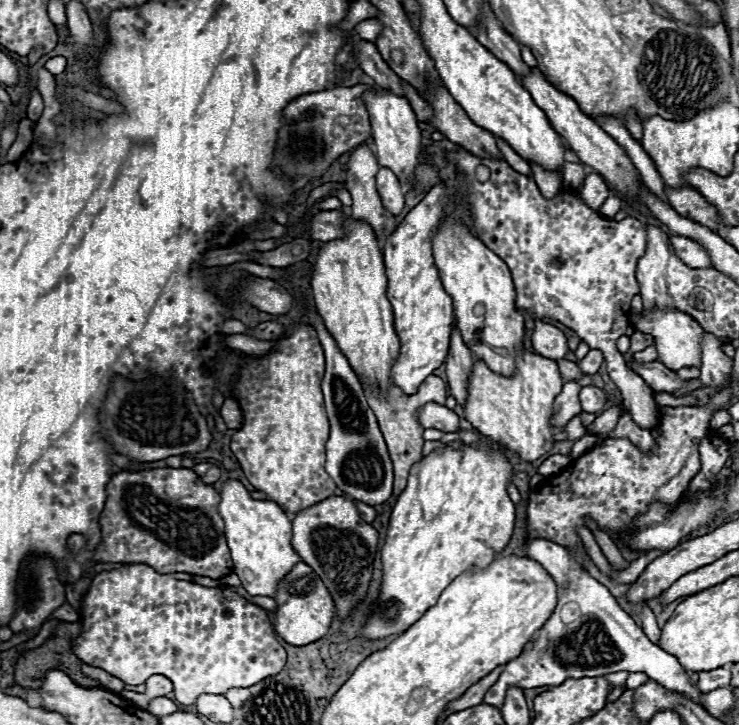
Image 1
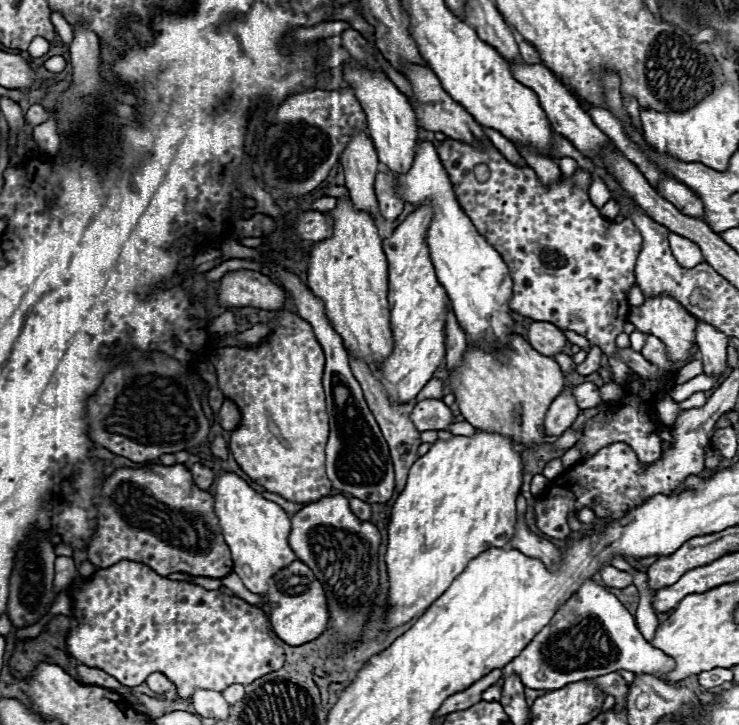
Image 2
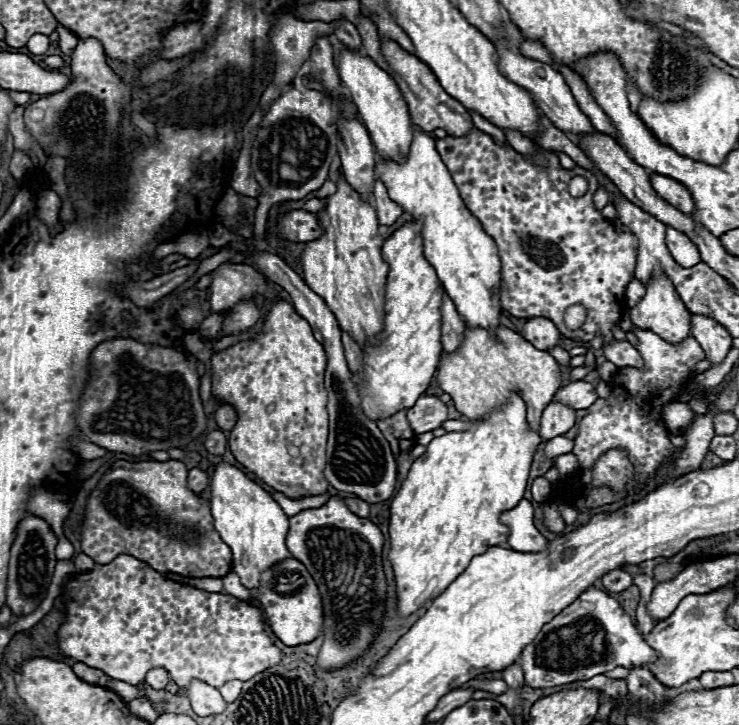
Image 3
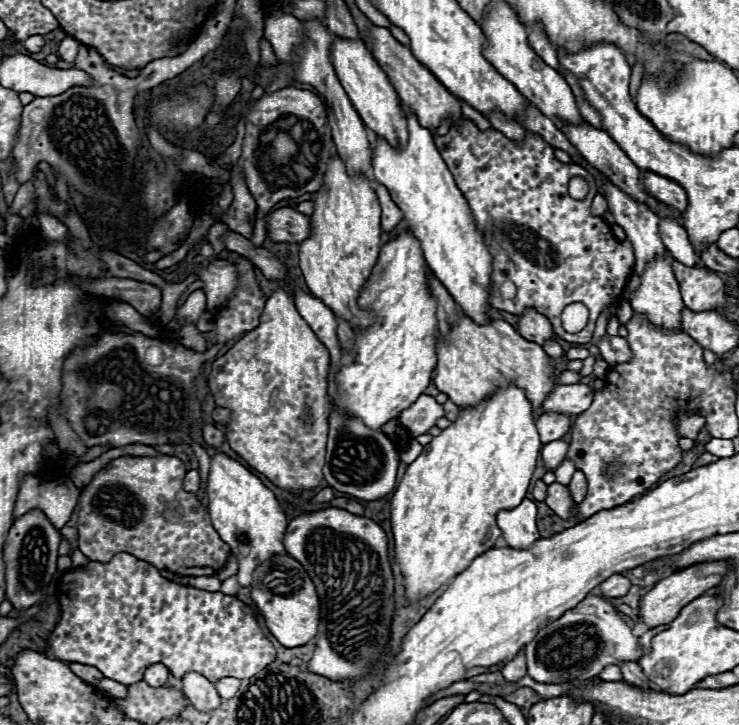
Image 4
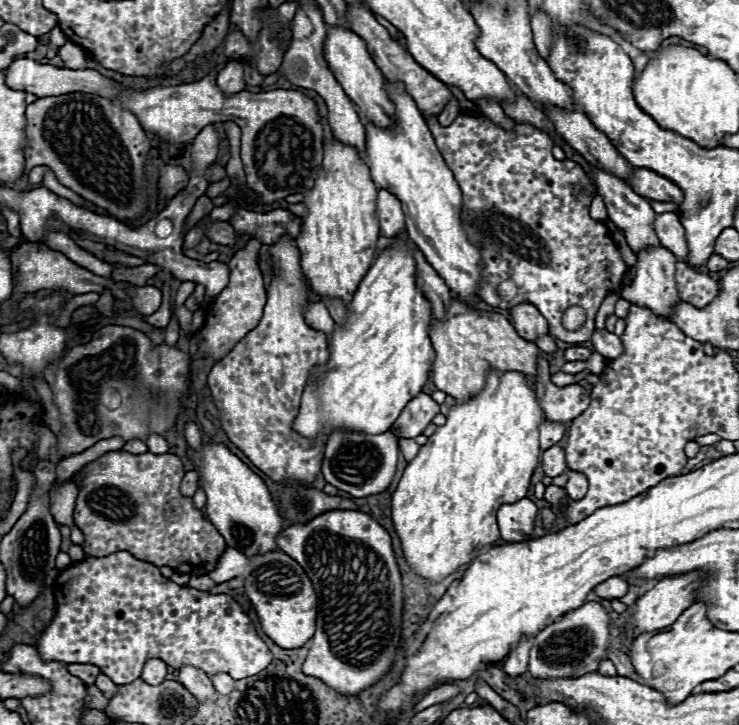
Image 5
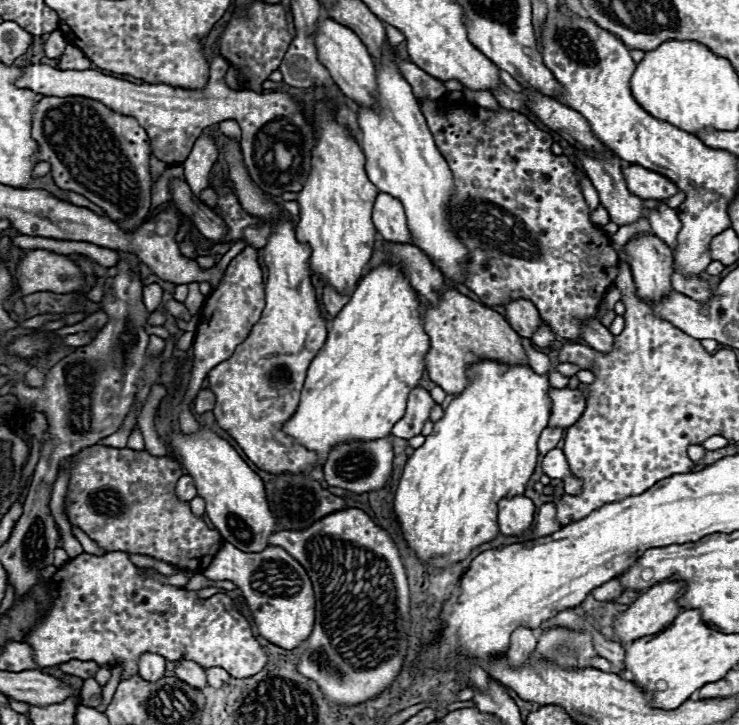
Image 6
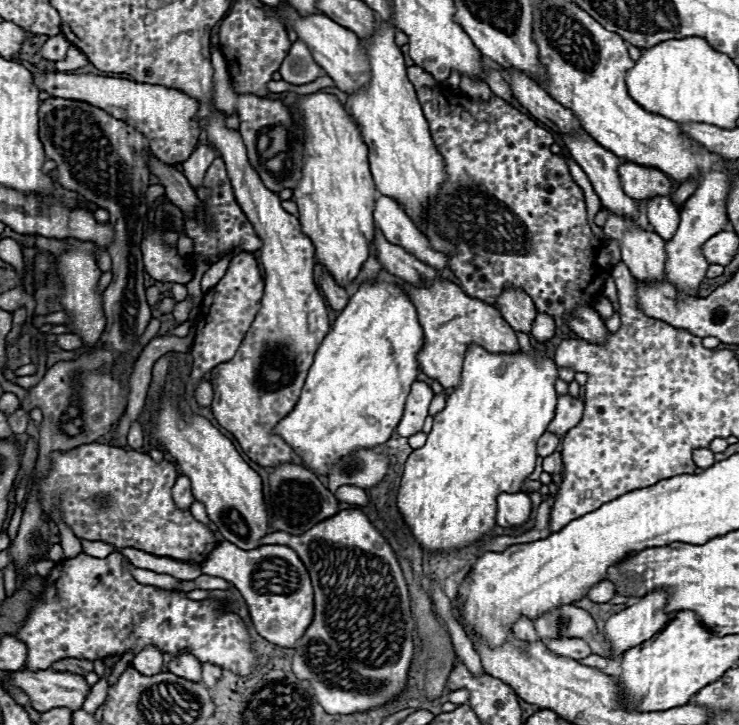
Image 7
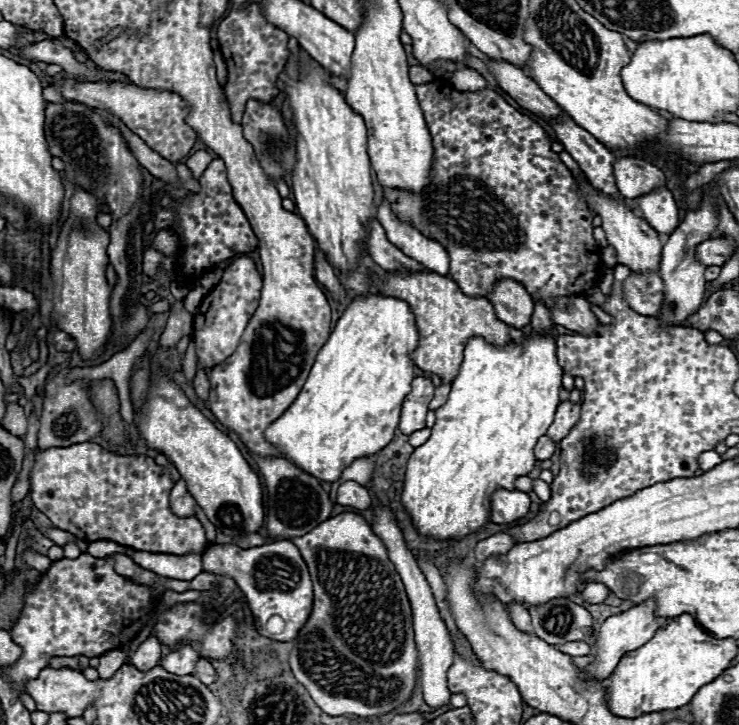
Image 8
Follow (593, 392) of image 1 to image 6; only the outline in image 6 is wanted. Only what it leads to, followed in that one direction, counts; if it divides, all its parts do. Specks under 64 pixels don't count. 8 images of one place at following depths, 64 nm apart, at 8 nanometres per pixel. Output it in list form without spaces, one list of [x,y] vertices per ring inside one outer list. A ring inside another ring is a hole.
[[[523,338],[522,344],[524,346],[525,352],[529,358],[529,363],[531,368],[540,375],[548,373],[552,367],[551,362],[547,355],[538,352],[533,348],[530,339]],[[550,388],[550,420],[548,426],[560,426],[568,428],[572,426],[586,408],[586,396],[582,390],[572,388]]]

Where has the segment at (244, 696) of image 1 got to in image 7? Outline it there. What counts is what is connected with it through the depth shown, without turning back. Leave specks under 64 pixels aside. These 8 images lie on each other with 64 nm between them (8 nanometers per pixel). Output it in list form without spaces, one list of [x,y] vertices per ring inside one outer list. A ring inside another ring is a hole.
[[[202,664],[202,682],[204,682],[204,686],[208,686],[208,688],[216,686],[218,680],[220,680],[220,676],[222,676],[222,668],[220,666]]]

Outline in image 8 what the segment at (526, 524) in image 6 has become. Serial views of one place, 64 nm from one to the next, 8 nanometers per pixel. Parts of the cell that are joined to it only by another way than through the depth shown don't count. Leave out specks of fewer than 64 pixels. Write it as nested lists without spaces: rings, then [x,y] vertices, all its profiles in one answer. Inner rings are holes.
[[[496,490],[492,494],[492,514],[490,520],[496,524],[510,524],[520,520],[530,510],[530,498],[520,490]]]

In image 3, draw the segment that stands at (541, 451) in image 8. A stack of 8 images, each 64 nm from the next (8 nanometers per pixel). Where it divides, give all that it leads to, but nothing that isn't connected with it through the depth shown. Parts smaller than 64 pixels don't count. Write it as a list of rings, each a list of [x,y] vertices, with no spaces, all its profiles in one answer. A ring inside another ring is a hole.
[[[552,402],[544,414],[542,414],[542,422],[540,422],[540,436],[550,440],[556,436],[566,434],[576,422],[576,410],[560,404],[560,402]]]

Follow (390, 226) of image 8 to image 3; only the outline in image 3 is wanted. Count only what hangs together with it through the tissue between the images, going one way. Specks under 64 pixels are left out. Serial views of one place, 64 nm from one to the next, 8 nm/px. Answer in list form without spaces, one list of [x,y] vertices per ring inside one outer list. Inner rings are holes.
[[[382,180],[374,182],[374,204],[376,204],[376,212],[378,212],[378,220],[380,224],[394,224],[398,220],[398,216],[402,214],[402,208],[398,204],[394,204],[394,200],[388,198],[386,194],[386,186],[382,184]]]

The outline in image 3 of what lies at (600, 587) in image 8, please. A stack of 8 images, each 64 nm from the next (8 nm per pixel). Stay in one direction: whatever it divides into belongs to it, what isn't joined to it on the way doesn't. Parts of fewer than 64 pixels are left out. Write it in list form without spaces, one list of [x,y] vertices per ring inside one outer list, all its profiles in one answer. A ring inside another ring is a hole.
[[[612,570],[606,576],[602,576],[602,584],[610,592],[622,592],[628,586],[632,586],[632,576],[622,572],[622,570]]]

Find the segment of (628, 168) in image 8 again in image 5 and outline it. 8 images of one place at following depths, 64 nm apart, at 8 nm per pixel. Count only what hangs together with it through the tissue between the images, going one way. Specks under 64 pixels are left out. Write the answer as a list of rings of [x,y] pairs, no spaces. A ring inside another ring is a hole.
[[[634,168],[632,186],[636,194],[650,200],[676,202],[676,204],[682,204],[684,200],[682,190],[672,180],[666,180],[664,176],[658,176],[656,172],[650,172],[646,168]]]

